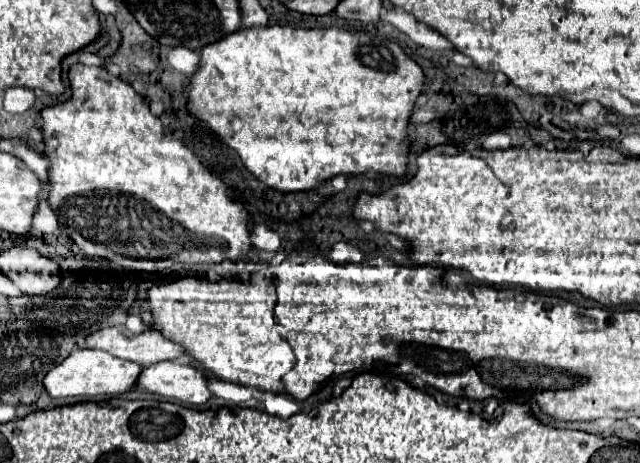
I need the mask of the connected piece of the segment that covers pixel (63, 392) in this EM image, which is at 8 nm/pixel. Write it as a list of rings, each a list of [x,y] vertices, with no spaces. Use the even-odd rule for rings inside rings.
[[[81,350],[71,352],[61,364],[47,372],[43,378],[43,386],[51,398],[67,398],[67,396],[115,396],[127,392],[141,372],[139,364],[125,362],[101,350]]]

